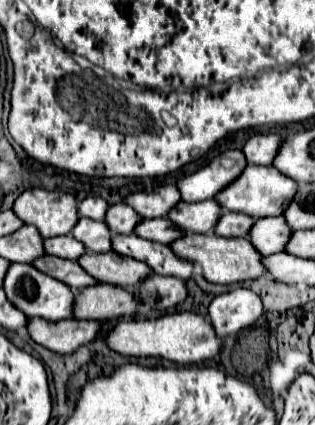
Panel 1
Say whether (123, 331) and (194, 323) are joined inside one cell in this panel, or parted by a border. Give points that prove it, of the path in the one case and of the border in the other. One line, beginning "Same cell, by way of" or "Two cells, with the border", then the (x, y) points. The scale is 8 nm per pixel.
Same cell, by way of (143, 337)

